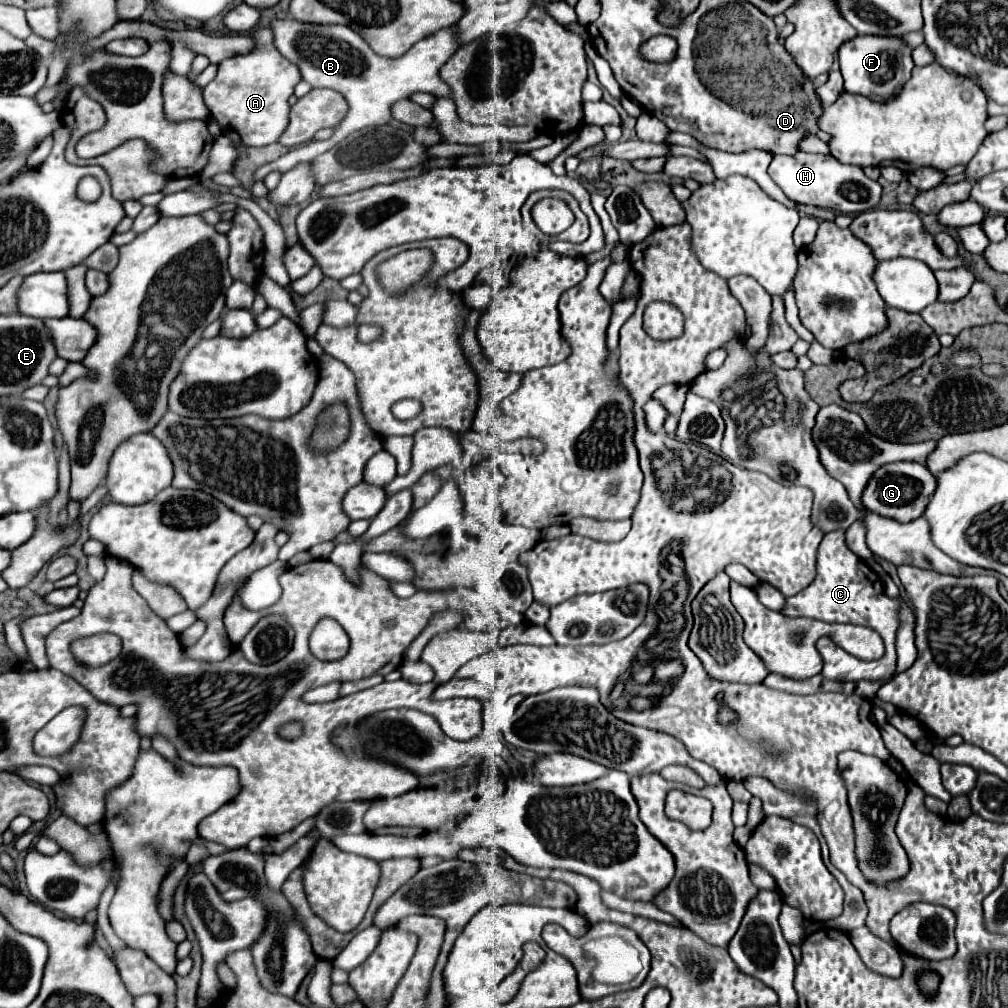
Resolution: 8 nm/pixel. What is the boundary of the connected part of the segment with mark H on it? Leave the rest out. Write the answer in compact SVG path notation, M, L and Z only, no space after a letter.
M796 153L796 155L776 155L768 169L774 183L794 201L814 207L828 207L838 213L864 213L878 205L882 187L878 181L872 181L864 175L862 167L856 165L842 165L832 155L818 155L818 153Z

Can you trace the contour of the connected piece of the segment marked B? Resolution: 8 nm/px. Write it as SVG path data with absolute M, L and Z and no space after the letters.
M282 19L272 23L272 31L274 29L276 29L274 33L276 49L300 69L302 79L308 81L312 87L330 87L340 91L346 97L350 111L348 111L348 119L344 119L340 127L336 127L332 139L310 141L304 147L298 147L276 161L262 165L252 175L254 183L262 181L272 171L286 173L298 163L306 163L308 159L312 161L316 155L332 149L336 143L346 139L352 131L360 131L364 127L374 127L374 125L386 125L392 119L392 105L400 99L408 99L412 93L450 97L450 87L440 79L438 71L444 65L444 61L450 59L452 53L456 51L452 27L418 41L410 51L406 51L396 59L384 59L376 55L370 49L370 45L346 25L310 25L294 19Z

